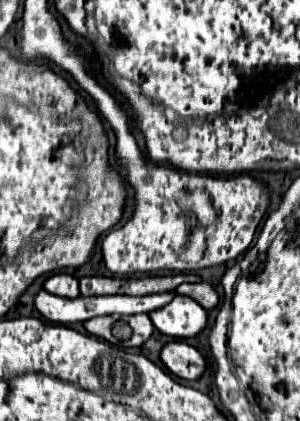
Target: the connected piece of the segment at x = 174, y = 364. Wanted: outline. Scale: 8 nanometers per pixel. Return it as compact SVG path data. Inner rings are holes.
M170 341L162 349L162 361L164 365L180 379L194 381L200 379L206 371L206 361L200 355L198 349L188 345L186 341Z

